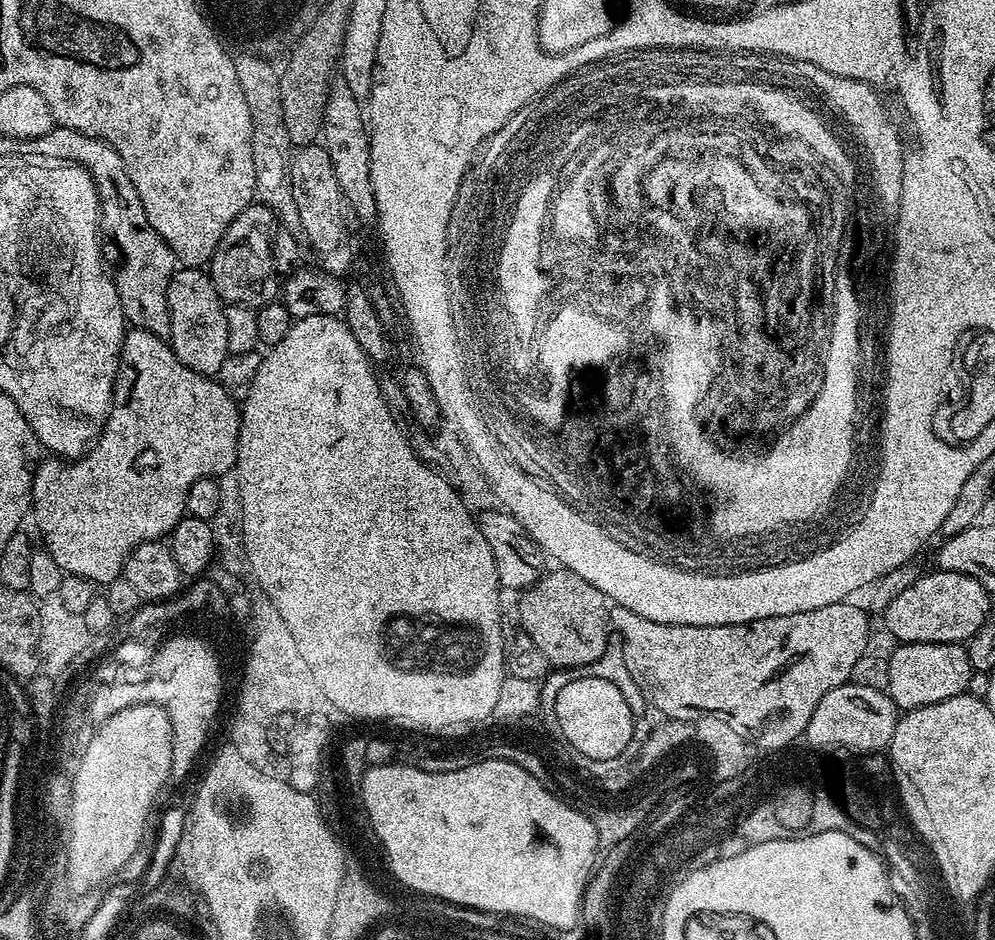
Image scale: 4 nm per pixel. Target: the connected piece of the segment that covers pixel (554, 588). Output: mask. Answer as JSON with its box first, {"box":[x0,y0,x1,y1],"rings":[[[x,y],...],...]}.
{"box":[523,566,610,670],"rings":[[[556,566],[545,571],[536,584],[530,585],[523,590],[525,599],[523,600],[523,623],[528,626],[528,631],[532,632],[531,638],[535,645],[546,654],[549,665],[556,670],[582,670],[590,662],[594,662],[604,653],[608,645],[610,635],[610,601],[608,597],[598,590],[598,586],[590,586],[586,578],[578,578],[570,570]]]}

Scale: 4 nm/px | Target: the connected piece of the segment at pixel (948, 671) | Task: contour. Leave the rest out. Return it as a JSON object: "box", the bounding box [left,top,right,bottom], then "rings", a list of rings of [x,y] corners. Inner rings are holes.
{"box":[886,643,973,710],"rings":[[[897,643],[896,649],[888,656],[890,666],[890,682],[886,689],[889,698],[896,703],[897,709],[911,710],[930,706],[934,702],[946,702],[946,698],[965,695],[973,671],[968,657],[968,649],[964,644],[902,644]]]}

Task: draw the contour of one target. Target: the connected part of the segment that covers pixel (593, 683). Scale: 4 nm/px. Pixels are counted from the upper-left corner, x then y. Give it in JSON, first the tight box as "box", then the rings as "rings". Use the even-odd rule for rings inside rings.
{"box":[558,675,638,750],"rings":[[[577,675],[578,678],[569,678],[566,686],[558,694],[560,723],[564,725],[564,732],[570,734],[567,747],[582,746],[588,748],[588,736],[586,734],[596,734],[598,738],[598,750],[614,750],[614,744],[627,746],[624,741],[626,734],[633,732],[624,732],[629,730],[628,726],[638,726],[637,721],[632,715],[630,706],[626,706],[626,698],[622,698],[622,690],[614,686],[614,682],[606,682],[606,678],[594,678],[593,676]],[[602,730],[602,734],[598,734]],[[618,730],[618,732],[612,732]],[[608,732],[612,736],[608,736]]]}

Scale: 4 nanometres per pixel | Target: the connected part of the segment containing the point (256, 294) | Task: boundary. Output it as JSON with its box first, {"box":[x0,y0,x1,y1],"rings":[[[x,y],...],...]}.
{"box":[210,202,282,310],"rings":[[[253,202],[244,207],[242,214],[230,222],[226,234],[222,234],[222,242],[218,242],[210,261],[210,275],[225,305],[241,304],[259,310],[281,295],[282,284],[272,260],[272,224],[272,211],[265,204]]]}

